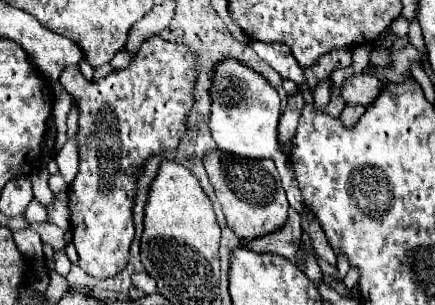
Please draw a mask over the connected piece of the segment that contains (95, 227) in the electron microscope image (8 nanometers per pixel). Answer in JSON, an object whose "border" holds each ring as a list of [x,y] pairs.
{"border":[[[152,36],[150,40],[144,40],[144,44],[140,46],[140,50],[134,54],[132,62],[122,68],[122,70],[114,70],[110,72],[108,76],[96,80],[96,82],[88,82],[80,68],[78,66],[72,66],[72,68],[66,68],[60,76],[60,84],[64,88],[64,92],[68,92],[74,100],[74,104],[78,106],[78,132],[76,132],[76,140],[78,140],[78,156],[80,156],[80,168],[78,168],[78,174],[74,176],[74,180],[70,182],[68,186],[68,208],[70,208],[70,230],[72,230],[72,238],[74,238],[74,246],[76,246],[76,252],[80,256],[80,262],[78,266],[88,272],[90,276],[94,278],[110,278],[110,276],[116,276],[126,264],[128,264],[128,250],[130,250],[130,244],[132,244],[132,238],[134,238],[134,222],[132,222],[132,198],[134,198],[134,190],[136,190],[136,178],[140,174],[140,168],[142,164],[148,160],[150,154],[154,152],[160,152],[160,150],[172,150],[176,148],[176,144],[180,142],[180,136],[184,136],[184,120],[188,118],[188,112],[192,108],[192,90],[194,90],[194,80],[196,80],[196,70],[194,70],[194,58],[192,58],[192,52],[188,52],[188,48],[184,48],[182,44],[174,44],[174,42],[168,42],[160,36]]]}

